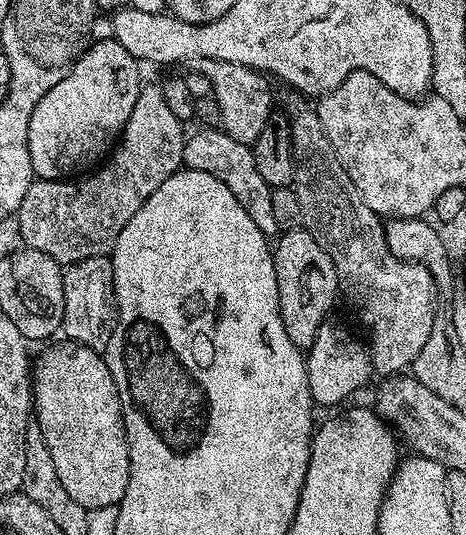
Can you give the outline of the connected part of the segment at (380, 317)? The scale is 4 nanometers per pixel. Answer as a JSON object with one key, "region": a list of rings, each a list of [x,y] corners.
{"region":[[[294,96],[288,109],[288,125],[290,127],[290,151],[294,154],[294,181],[292,189],[300,204],[302,226],[328,252],[332,264],[336,268],[336,276],[341,293],[358,309],[366,330],[370,333],[368,349],[370,365],[378,376],[398,376],[405,368],[413,367],[416,356],[420,356],[420,348],[428,344],[428,336],[432,336],[432,328],[436,311],[434,311],[435,275],[421,262],[403,260],[386,245],[386,232],[381,217],[374,214],[358,194],[348,172],[341,166],[332,144],[321,126],[317,109],[305,97]]]}

